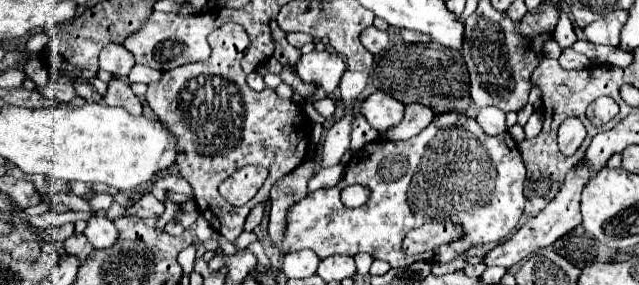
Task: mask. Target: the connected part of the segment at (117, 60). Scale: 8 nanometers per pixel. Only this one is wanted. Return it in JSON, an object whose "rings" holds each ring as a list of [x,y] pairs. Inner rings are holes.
{"rings":[[[109,43],[99,55],[99,67],[109,71],[113,77],[127,77],[133,65],[133,55],[129,55],[121,43]]]}

